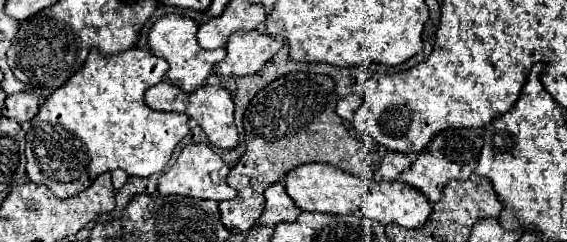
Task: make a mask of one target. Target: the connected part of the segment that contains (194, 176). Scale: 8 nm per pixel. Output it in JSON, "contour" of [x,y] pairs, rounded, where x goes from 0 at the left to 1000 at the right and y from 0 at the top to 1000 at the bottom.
{"contour":[[[363,591],[328,599],[321,616],[317,649],[310,657],[310,674],[303,682],[303,698],[296,698],[282,731],[279,789],[282,789],[282,806],[325,806],[325,814],[346,814],[346,822],[377,822],[377,831],[413,822],[420,798],[416,798],[416,781],[402,773],[402,756],[388,731],[392,690],[395,690],[395,665],[388,657],[388,640],[381,640],[374,624],[370,599],[363,599]]]}

